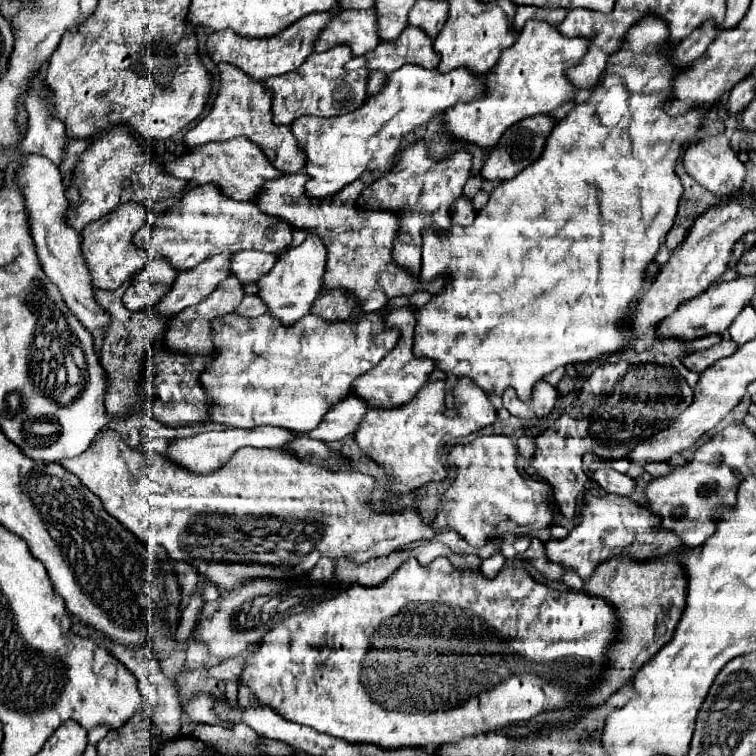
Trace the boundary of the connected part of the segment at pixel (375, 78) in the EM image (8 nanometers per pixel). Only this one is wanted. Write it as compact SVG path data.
M372 71L370 75L368 75L368 89L367 95L375 95L378 93L383 84L385 82L386 76L380 71Z

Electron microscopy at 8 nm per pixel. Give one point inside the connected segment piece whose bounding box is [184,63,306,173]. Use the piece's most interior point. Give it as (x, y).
(242, 107)

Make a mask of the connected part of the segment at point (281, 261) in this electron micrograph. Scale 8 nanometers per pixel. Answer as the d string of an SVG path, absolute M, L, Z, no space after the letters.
M308 233L302 245L290 247L278 257L278 263L266 273L260 281L260 297L268 305L270 315L276 315L282 323L296 323L298 319L306 317L318 299L320 291L324 289L324 273L326 273L326 245L316 233Z

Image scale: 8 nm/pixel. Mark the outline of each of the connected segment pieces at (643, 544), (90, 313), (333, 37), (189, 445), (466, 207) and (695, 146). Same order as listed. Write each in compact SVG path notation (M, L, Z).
M584 495L582 499L582 521L578 527L574 527L564 539L556 541L550 539L546 543L548 559L560 565L566 565L574 569L584 581L588 581L594 573L594 569L612 557L618 555L632 555L638 561L662 557L670 551L680 549L682 539L678 533L664 529L660 515L652 513L646 505L634 503L630 497L622 495Z
M22 155L20 161L22 163L18 163L14 171L14 187L24 197L28 227L30 227L30 235L32 235L40 265L44 273L48 275L48 279L60 289L62 299L72 311L72 315L92 335L94 351L100 353L104 333L110 327L110 313L104 307L100 307L94 299L92 277L86 267L86 259L82 251L82 235L66 221L68 199L64 193L60 169L54 167L54 163L50 163L50 159L42 155Z
M346 9L340 15L336 15L330 21L330 25L326 25L318 35L314 51L322 53L342 43L350 45L354 55L364 55L374 51L374 47L380 43L376 9L366 9L366 11Z
M254 427L254 428L229 428L214 429L214 431L206 431L202 435L196 437L186 437L186 439L174 439L166 457L170 457L174 463L182 463L182 467L190 467L190 471L198 471L198 473L210 473L216 471L218 467L226 465L226 461L230 459L230 455L240 449L240 447L284 447L288 443L292 443L298 435L286 429L278 429L278 427Z
M460 197L458 201L454 201L452 205L452 221L458 225L470 225L476 217L476 209L472 207L472 199L470 197Z
M714 135L714 137L704 137L696 143L692 143L686 153L684 153L684 167L686 171L696 179L698 185L702 185L704 189L708 189L710 193L718 195L718 197L728 197L732 193L736 193L744 179L746 179L746 163L742 163L736 155L736 151L730 147L730 141L726 135Z

